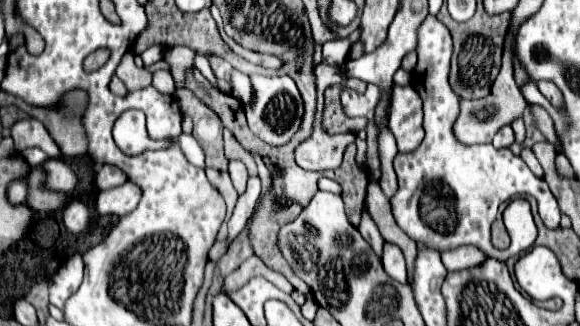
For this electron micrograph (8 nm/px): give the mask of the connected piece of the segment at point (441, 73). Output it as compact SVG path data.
M427 16L419 30L419 62L413 70L413 88L423 100L425 138L409 154L395 156L399 190L391 200L399 228L421 248L445 252L461 244L475 244L483 252L491 244L491 224L503 202L515 196L533 196L539 204L541 220L547 228L559 228L561 210L545 180L537 178L527 164L509 148L497 150L493 144L461 146L453 138L453 122L459 114L459 96L449 86L451 34L435 16Z

